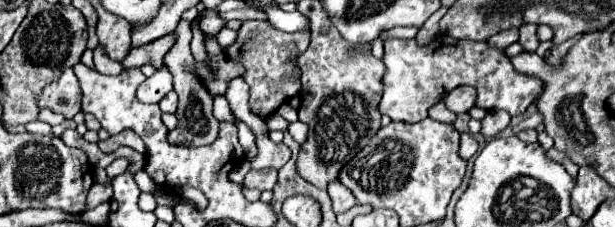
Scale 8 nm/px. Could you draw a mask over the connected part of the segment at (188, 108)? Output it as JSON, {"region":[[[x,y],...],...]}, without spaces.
{"region":[[[181,21],[179,29],[175,29],[175,35],[177,35],[175,49],[167,53],[167,69],[173,75],[173,89],[179,95],[179,107],[177,107],[179,125],[175,131],[169,133],[169,141],[173,141],[173,145],[193,145],[193,147],[211,145],[219,133],[219,121],[213,117],[213,97],[207,93],[201,81],[195,81],[195,77],[187,73],[187,65],[193,65],[193,55],[189,49],[191,25],[187,21]]]}

